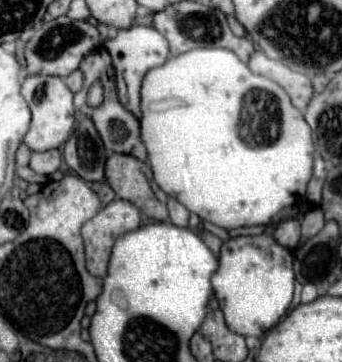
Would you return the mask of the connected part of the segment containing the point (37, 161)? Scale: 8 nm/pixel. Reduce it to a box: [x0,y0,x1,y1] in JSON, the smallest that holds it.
[29,150,61,176]

